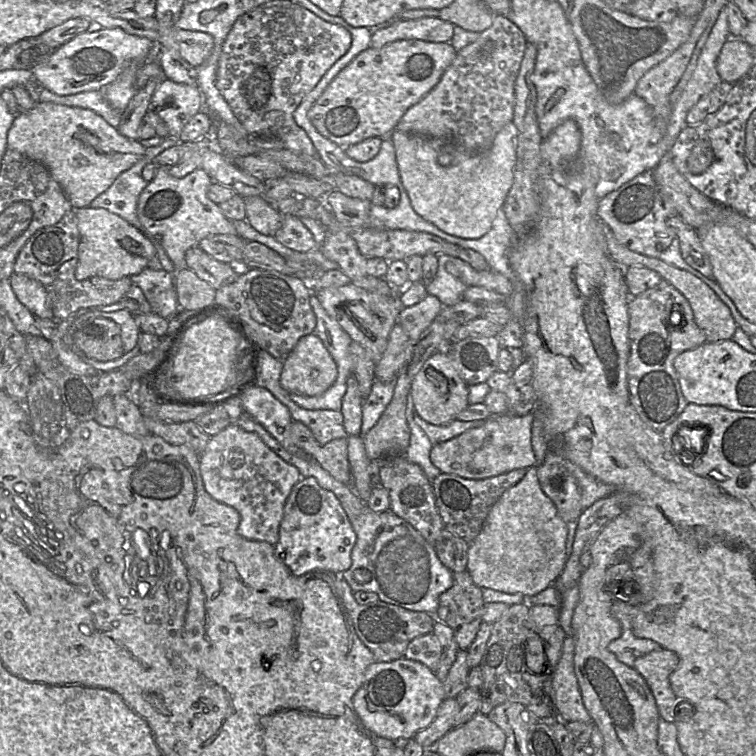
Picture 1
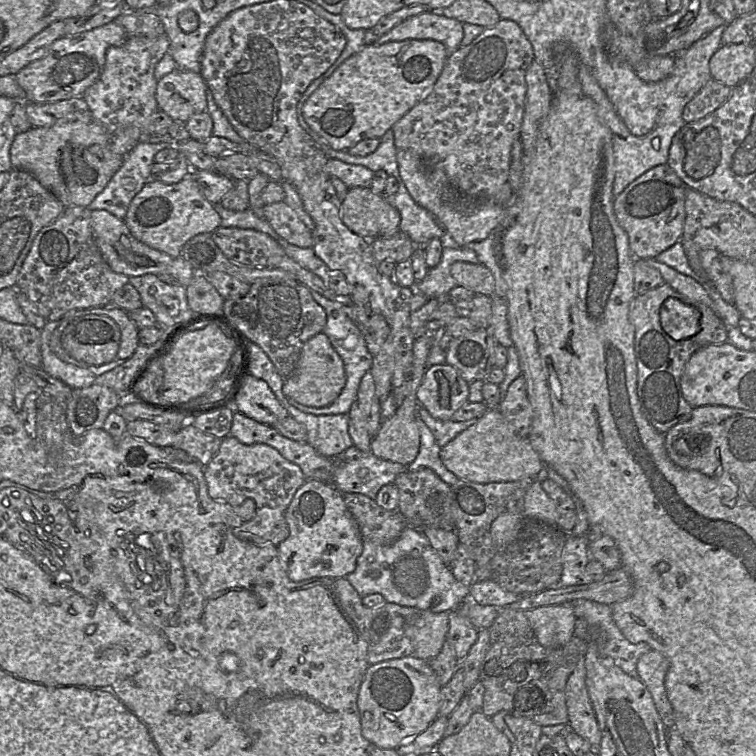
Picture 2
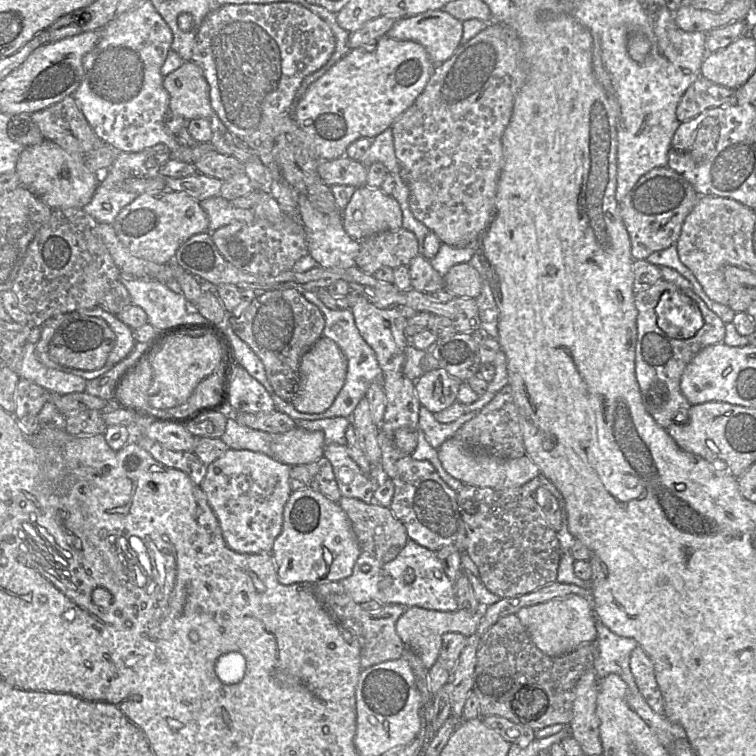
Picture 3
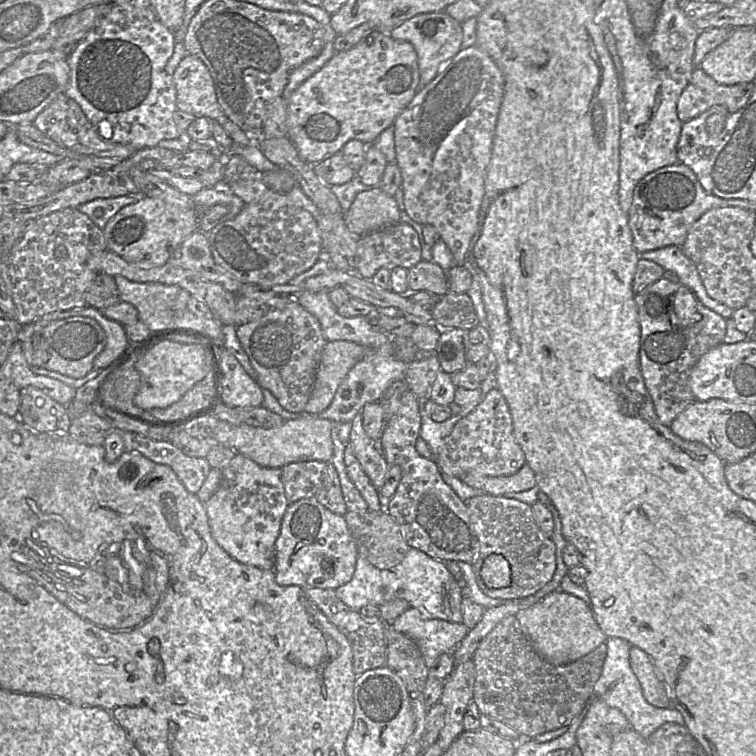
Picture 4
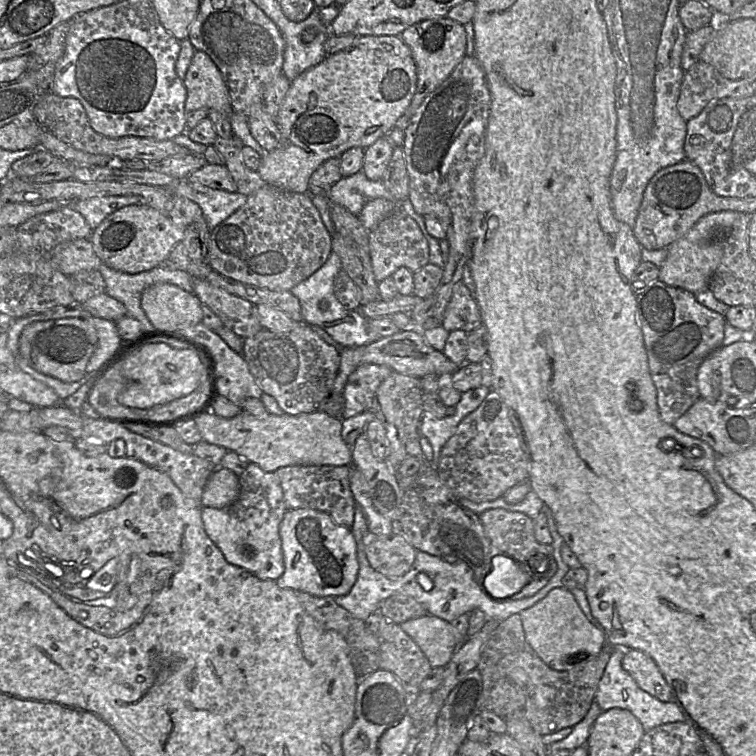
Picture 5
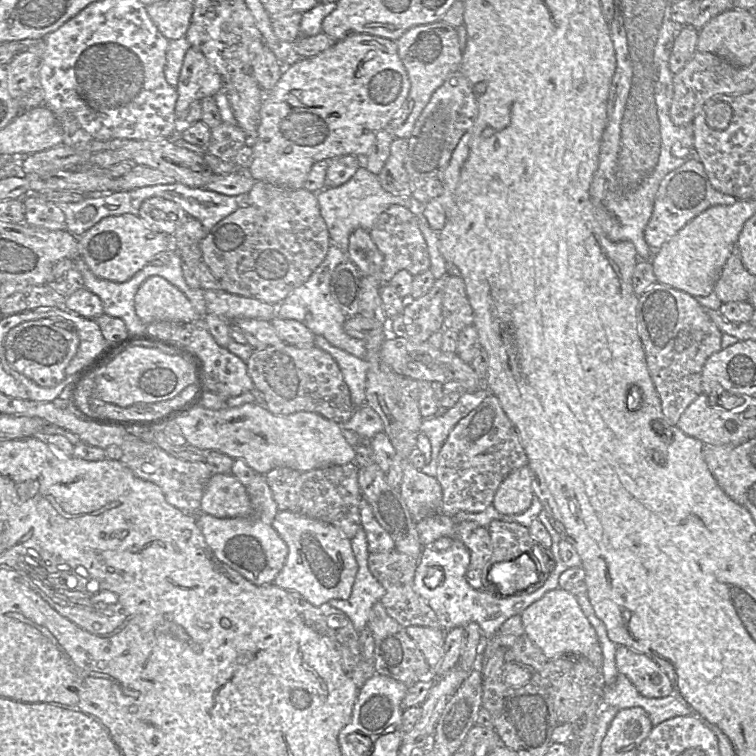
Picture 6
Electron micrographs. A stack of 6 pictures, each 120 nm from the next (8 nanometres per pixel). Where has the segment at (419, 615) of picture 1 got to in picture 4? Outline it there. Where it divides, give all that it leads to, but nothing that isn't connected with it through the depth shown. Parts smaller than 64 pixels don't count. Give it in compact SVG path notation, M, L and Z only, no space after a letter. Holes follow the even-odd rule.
M310 588L305 589L308 598L323 612L327 619L343 633L352 647L353 671L357 677L363 672L386 665L387 643L385 628L388 623L381 618L367 620L360 612L355 611L342 602L334 589Z

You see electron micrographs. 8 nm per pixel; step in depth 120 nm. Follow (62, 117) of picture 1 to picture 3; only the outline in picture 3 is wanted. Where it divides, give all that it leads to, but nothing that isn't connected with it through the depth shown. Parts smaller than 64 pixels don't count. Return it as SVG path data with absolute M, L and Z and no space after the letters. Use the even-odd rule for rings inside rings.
M50 140L27 146L20 153L15 172L23 185L51 209L83 208L93 198L102 173L90 171L80 153L69 153Z

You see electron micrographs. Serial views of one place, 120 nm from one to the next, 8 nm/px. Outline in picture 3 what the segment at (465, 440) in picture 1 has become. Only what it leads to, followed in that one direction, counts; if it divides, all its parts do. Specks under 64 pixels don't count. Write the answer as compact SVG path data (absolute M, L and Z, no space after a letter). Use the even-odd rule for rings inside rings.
M456 434L445 440L437 453L444 470L464 485L493 489L515 488L523 486L540 473L538 466L527 455L514 459L501 458L469 446Z

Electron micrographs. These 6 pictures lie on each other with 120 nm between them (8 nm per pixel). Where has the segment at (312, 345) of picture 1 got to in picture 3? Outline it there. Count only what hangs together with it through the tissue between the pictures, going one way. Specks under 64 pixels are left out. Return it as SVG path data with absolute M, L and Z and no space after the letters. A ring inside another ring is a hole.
M325 336L319 338L301 359L298 385L291 399L293 407L302 413L325 412L345 383L347 366L347 359L340 347Z

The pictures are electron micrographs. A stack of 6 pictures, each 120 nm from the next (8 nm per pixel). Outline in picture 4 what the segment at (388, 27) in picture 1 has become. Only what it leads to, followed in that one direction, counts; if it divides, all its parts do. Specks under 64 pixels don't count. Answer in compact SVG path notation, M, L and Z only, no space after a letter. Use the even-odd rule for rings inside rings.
M443 12L417 15L389 31L389 35L398 41L413 45L418 56L420 88L431 82L442 69L462 49L462 25Z

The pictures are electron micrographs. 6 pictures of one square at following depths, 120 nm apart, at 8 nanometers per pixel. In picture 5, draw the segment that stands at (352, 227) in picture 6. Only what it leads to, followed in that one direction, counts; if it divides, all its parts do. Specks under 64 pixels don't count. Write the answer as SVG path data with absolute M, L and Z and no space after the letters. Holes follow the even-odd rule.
M362 171L350 177L343 177L324 193L313 193L311 196L323 224L331 235L336 233L330 215L331 203L340 205L351 214L358 216L364 205L373 199L396 201L382 181L371 181Z

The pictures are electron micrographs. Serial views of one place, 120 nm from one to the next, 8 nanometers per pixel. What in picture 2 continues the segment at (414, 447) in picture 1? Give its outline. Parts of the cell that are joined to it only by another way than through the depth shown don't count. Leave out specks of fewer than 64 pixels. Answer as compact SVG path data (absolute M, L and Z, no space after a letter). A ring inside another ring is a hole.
M415 412L415 421L420 434L420 447L415 460L406 466L408 471L417 471L422 468L430 468L443 482L453 485L458 478L448 471L442 464L439 452L441 447L436 443L434 436Z

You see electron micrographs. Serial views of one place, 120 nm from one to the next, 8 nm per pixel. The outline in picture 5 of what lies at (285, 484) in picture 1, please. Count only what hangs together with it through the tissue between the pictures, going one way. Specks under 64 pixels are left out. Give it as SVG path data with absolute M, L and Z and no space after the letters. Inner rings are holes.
M250 462L238 478L240 489L238 498L234 503L221 509L201 508L205 532L222 552L228 563L247 570L261 580L276 581L284 572L279 525L287 511L280 480L275 472L264 472L256 464Z

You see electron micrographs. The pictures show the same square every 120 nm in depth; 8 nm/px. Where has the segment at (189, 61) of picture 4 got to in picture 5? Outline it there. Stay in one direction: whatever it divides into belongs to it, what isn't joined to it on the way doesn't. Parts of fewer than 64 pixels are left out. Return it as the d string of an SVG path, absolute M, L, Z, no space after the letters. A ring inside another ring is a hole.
M195 51L182 82L186 90L186 113L197 109L216 110L230 118L233 111L228 90L216 65L205 52Z

